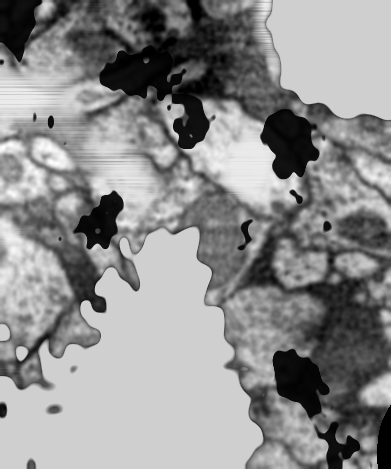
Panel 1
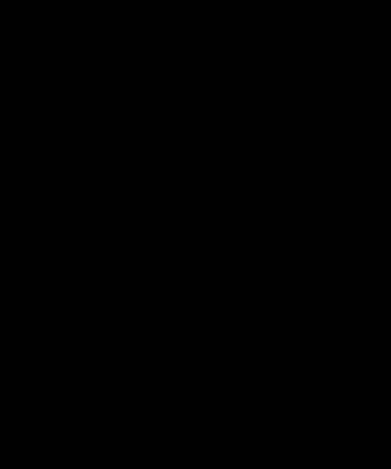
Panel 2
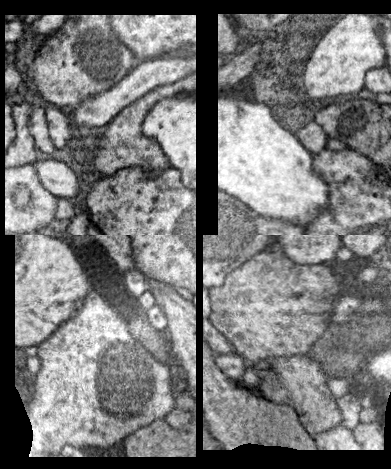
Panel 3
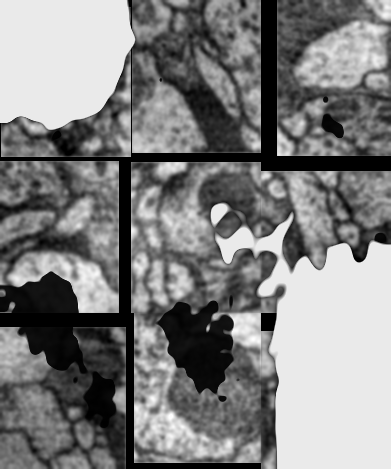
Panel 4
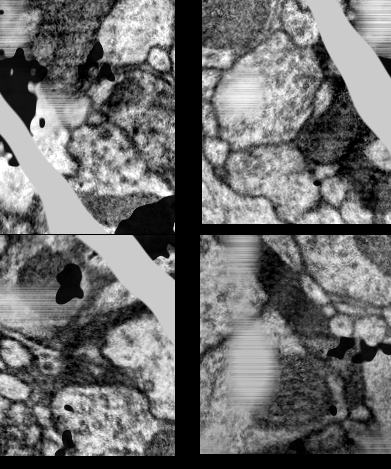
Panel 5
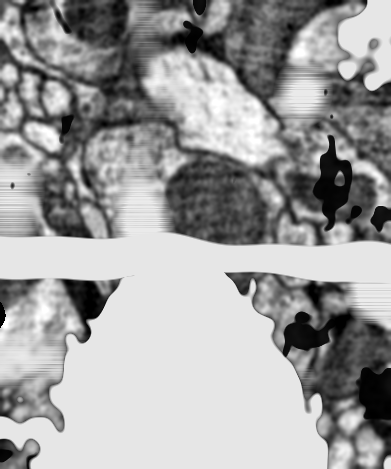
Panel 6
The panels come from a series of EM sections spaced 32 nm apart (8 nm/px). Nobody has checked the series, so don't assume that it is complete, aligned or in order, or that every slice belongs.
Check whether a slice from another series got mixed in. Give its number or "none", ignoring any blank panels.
none

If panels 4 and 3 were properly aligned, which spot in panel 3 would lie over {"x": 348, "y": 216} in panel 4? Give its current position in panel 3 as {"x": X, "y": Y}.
{"x": 226, "y": 346}

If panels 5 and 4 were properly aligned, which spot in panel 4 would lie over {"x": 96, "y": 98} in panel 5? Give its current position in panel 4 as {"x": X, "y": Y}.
{"x": 311, "y": 114}

